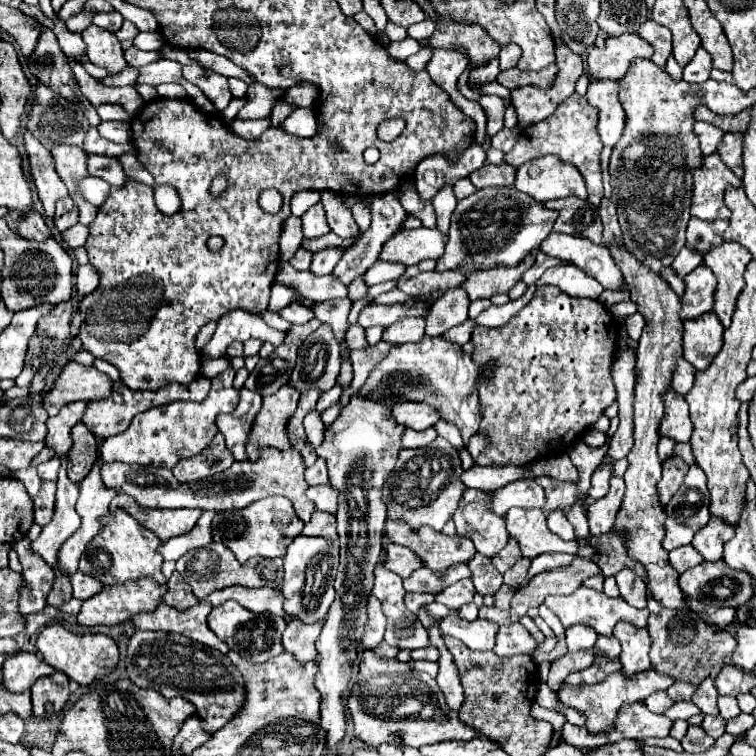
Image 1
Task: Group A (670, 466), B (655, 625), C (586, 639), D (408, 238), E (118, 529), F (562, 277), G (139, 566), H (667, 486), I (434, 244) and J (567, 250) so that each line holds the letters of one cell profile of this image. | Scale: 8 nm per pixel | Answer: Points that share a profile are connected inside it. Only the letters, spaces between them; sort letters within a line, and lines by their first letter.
A H
B
C
D I
E G
F
J

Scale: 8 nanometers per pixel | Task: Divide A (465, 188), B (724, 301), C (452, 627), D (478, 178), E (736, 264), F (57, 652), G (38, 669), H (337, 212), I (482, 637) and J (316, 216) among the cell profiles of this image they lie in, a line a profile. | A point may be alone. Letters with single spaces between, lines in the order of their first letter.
A
B E
C I
D
F
G
H
J

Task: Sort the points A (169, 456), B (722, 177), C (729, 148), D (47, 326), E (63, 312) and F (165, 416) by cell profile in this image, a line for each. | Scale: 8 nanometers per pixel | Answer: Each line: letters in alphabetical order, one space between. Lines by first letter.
A F
B
C
D E

